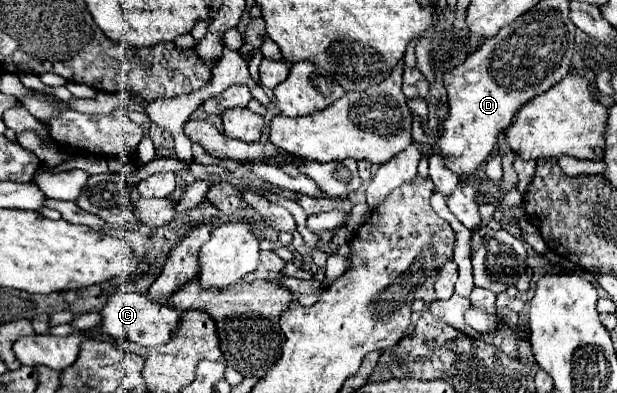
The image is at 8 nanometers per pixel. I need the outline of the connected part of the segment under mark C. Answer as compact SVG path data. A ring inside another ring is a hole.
M114 294L102 308L102 330L114 340L132 340L144 348L166 344L172 338L172 330L180 322L180 312L172 306L148 300L144 294Z

